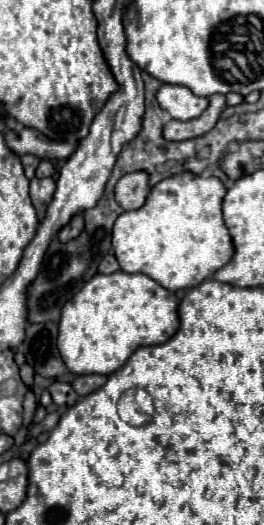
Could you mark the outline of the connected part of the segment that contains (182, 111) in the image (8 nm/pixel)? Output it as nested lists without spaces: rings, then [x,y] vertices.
[[[162,85],[156,99],[160,107],[178,121],[194,119],[208,107],[206,97],[196,97],[188,87],[182,85]]]

